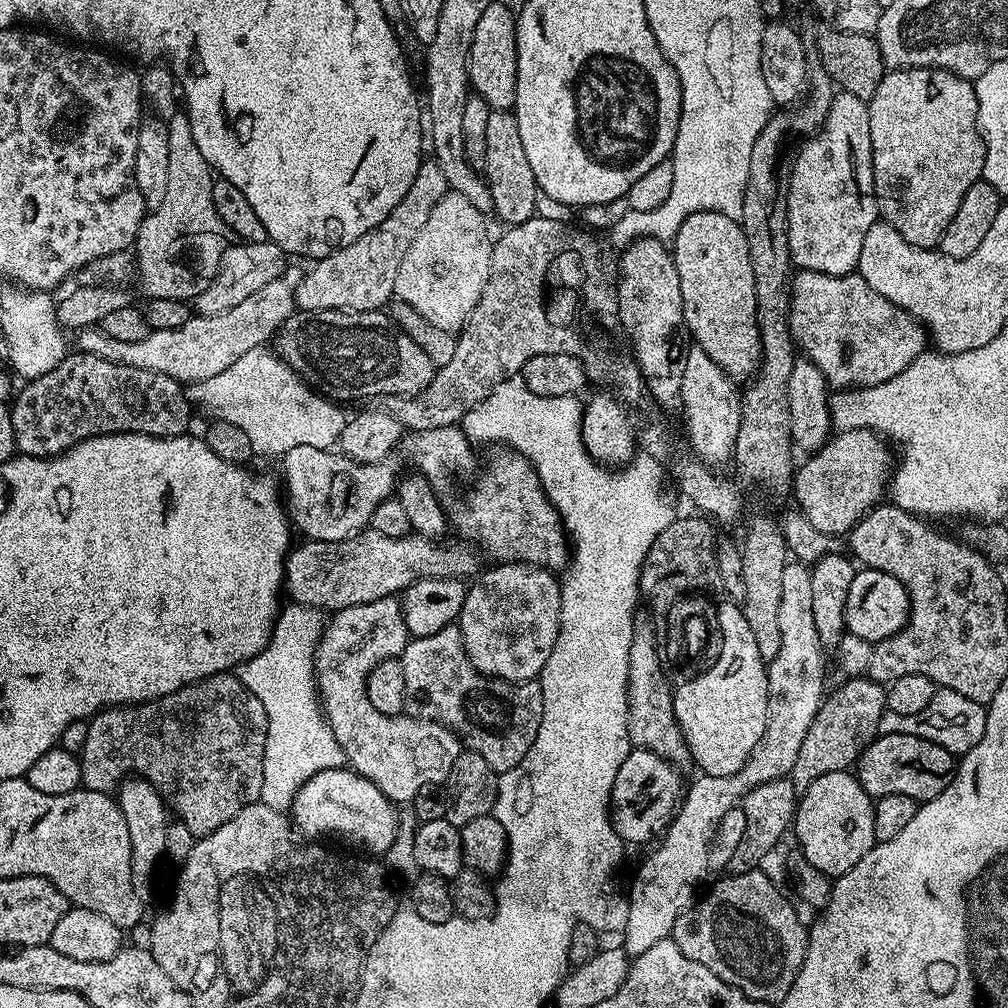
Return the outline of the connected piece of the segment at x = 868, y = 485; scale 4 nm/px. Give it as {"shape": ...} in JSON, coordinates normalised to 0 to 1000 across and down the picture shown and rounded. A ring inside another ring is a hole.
{"shape":[[[852,425],[843,429],[826,432],[816,443],[801,453],[798,461],[789,465],[786,473],[785,491],[790,491],[789,503],[798,509],[804,521],[815,530],[840,533],[846,522],[857,513],[864,504],[878,495],[883,484],[883,469],[887,464],[887,448],[870,430],[861,425]]]}

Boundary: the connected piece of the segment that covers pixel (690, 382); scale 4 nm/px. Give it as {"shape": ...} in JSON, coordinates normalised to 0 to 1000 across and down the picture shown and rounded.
{"shape":[[[686,344],[681,355],[680,370],[677,371],[675,399],[679,409],[679,421],[683,424],[686,446],[699,460],[716,462],[727,455],[734,422],[735,390],[729,378],[721,373],[710,359],[695,345]]]}

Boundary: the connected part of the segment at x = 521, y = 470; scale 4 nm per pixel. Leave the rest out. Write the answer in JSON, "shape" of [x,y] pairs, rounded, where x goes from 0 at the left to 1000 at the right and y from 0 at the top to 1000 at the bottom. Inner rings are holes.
{"shape":[[[511,446],[493,448],[496,449],[473,470],[460,504],[447,509],[447,523],[457,537],[471,542],[488,558],[559,564],[565,555],[563,530],[528,459]]]}

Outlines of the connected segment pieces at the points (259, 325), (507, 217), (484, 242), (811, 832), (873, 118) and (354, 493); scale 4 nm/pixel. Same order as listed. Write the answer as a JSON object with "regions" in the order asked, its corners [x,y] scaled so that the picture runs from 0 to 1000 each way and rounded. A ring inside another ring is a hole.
{"regions":[[[[283,265],[272,280],[248,292],[248,296],[236,300],[236,304],[228,304],[228,308],[211,313],[188,313],[187,318],[177,323],[177,327],[148,328],[141,339],[117,339],[117,335],[109,335],[109,331],[99,328],[98,324],[85,325],[78,330],[78,348],[85,353],[105,355],[105,359],[148,365],[178,377],[184,383],[195,381],[204,375],[212,375],[212,371],[220,371],[220,367],[236,359],[244,347],[263,344],[273,334],[295,309],[294,289],[299,277],[299,267]]],[[[489,109],[482,121],[482,161],[478,174],[484,180],[488,196],[488,210],[497,218],[497,223],[517,222],[533,213],[532,194],[534,188],[530,168],[522,158],[522,148],[514,133],[512,112],[508,109]]],[[[445,188],[427,208],[423,224],[415,228],[415,236],[407,240],[399,264],[395,264],[392,297],[411,304],[423,319],[449,331],[463,321],[470,304],[478,296],[478,288],[486,276],[489,235],[484,235],[481,211],[474,209],[457,190]]],[[[844,765],[820,766],[815,772],[808,772],[804,780],[793,787],[788,811],[788,826],[792,843],[815,867],[823,870],[831,870],[839,867],[851,855],[855,855],[857,848],[869,837],[867,831],[867,804],[869,803],[866,791],[859,788],[859,784],[849,775]]],[[[886,67],[878,70],[867,97],[860,100],[860,104],[872,213],[876,221],[887,224],[899,240],[912,246],[928,247],[938,224],[942,224],[942,216],[950,212],[958,188],[976,173],[978,149],[970,126],[967,82],[937,67]]],[[[292,442],[292,446],[282,449],[280,459],[282,459],[280,492],[284,497],[284,507],[289,523],[297,531],[299,528],[299,533],[308,536],[335,538],[355,531],[368,521],[371,506],[392,489],[395,479],[395,468],[392,468],[385,458],[356,460],[354,456],[347,455],[336,446],[326,446],[315,442]]]]}

